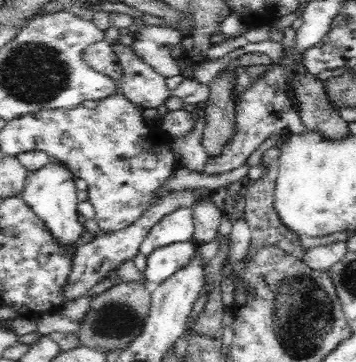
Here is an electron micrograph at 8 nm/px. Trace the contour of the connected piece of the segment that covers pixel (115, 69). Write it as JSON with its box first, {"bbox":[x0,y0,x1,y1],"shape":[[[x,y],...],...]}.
{"bbox":[81,26,123,81],"shape":[[[109,26],[104,31],[104,38],[97,43],[91,43],[83,49],[81,57],[83,62],[95,71],[110,77],[113,81],[119,81],[123,75],[123,68],[117,52],[113,50],[113,41],[119,42],[121,33],[116,27]]]}

